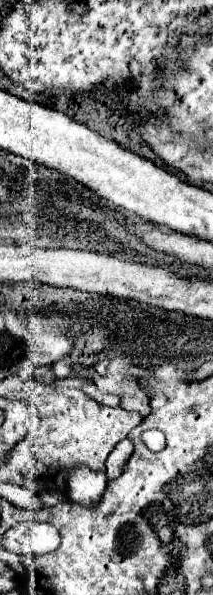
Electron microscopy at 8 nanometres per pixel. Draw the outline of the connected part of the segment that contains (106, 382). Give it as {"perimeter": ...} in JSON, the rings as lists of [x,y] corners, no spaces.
{"perimeter":[[[93,372],[91,378],[93,378],[95,386],[101,388],[103,392],[119,394],[121,396],[121,406],[125,406],[129,410],[141,412],[143,416],[147,416],[151,412],[149,398],[143,392],[143,388],[139,388],[139,384],[137,384],[137,380],[133,376],[127,376],[127,374],[99,376],[97,372]]]}

